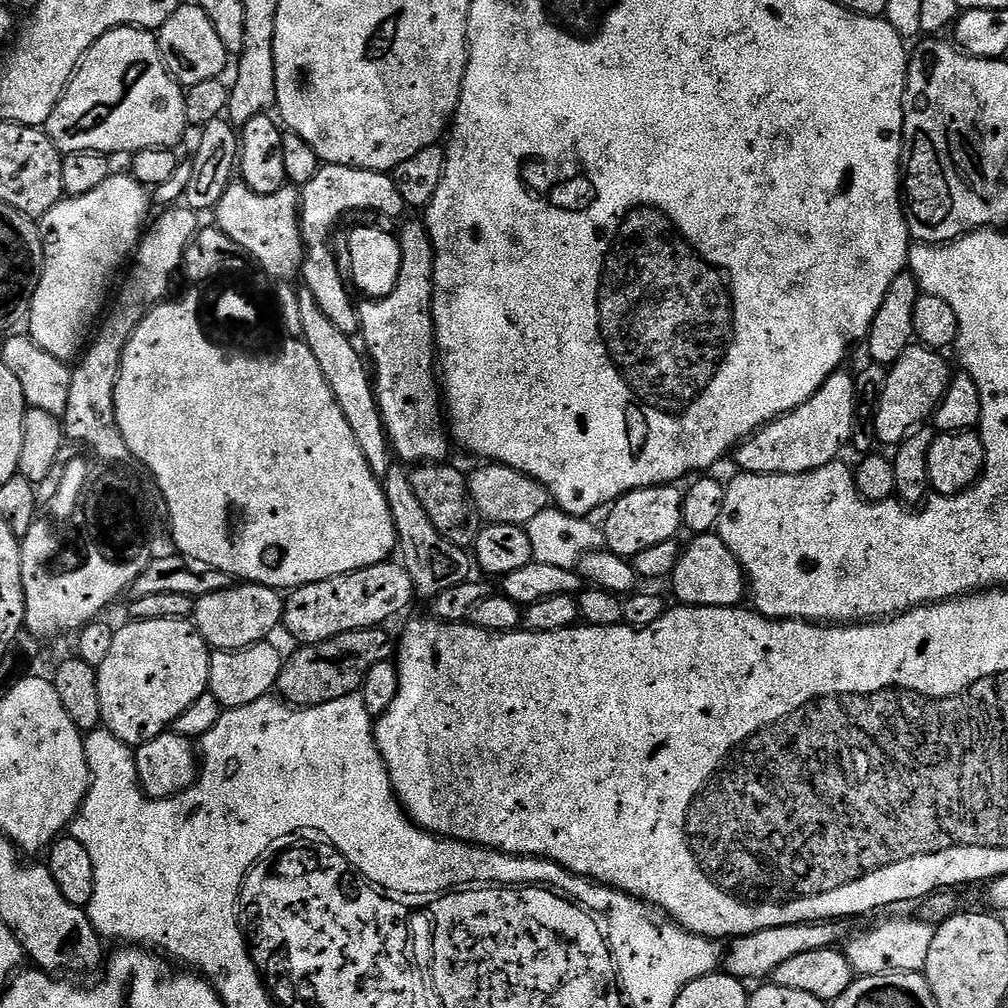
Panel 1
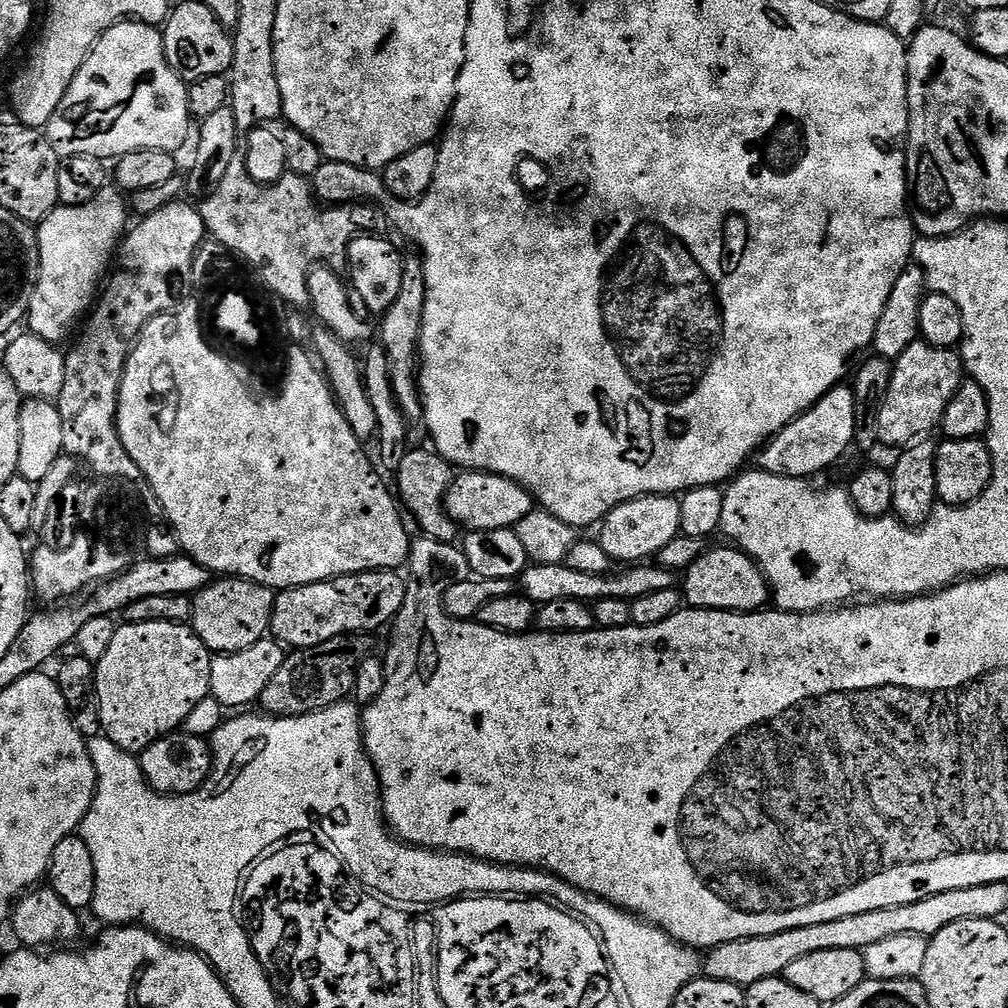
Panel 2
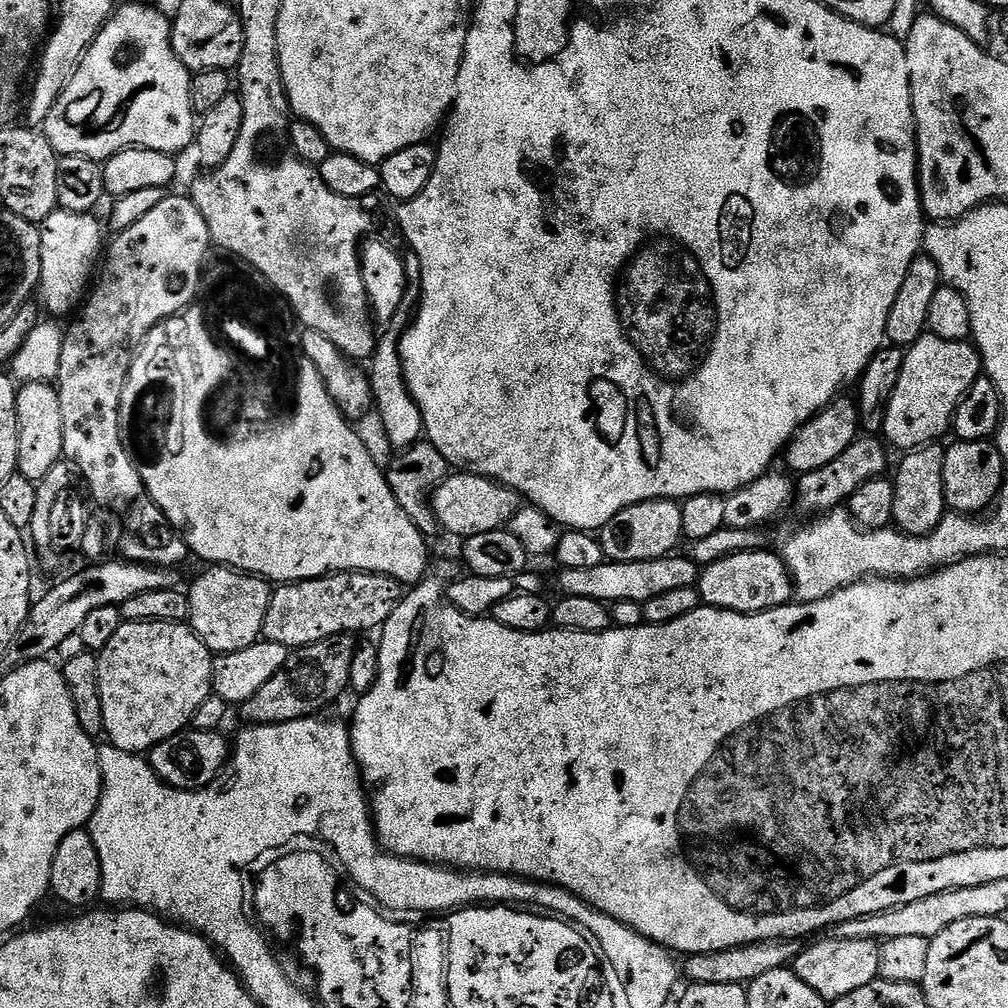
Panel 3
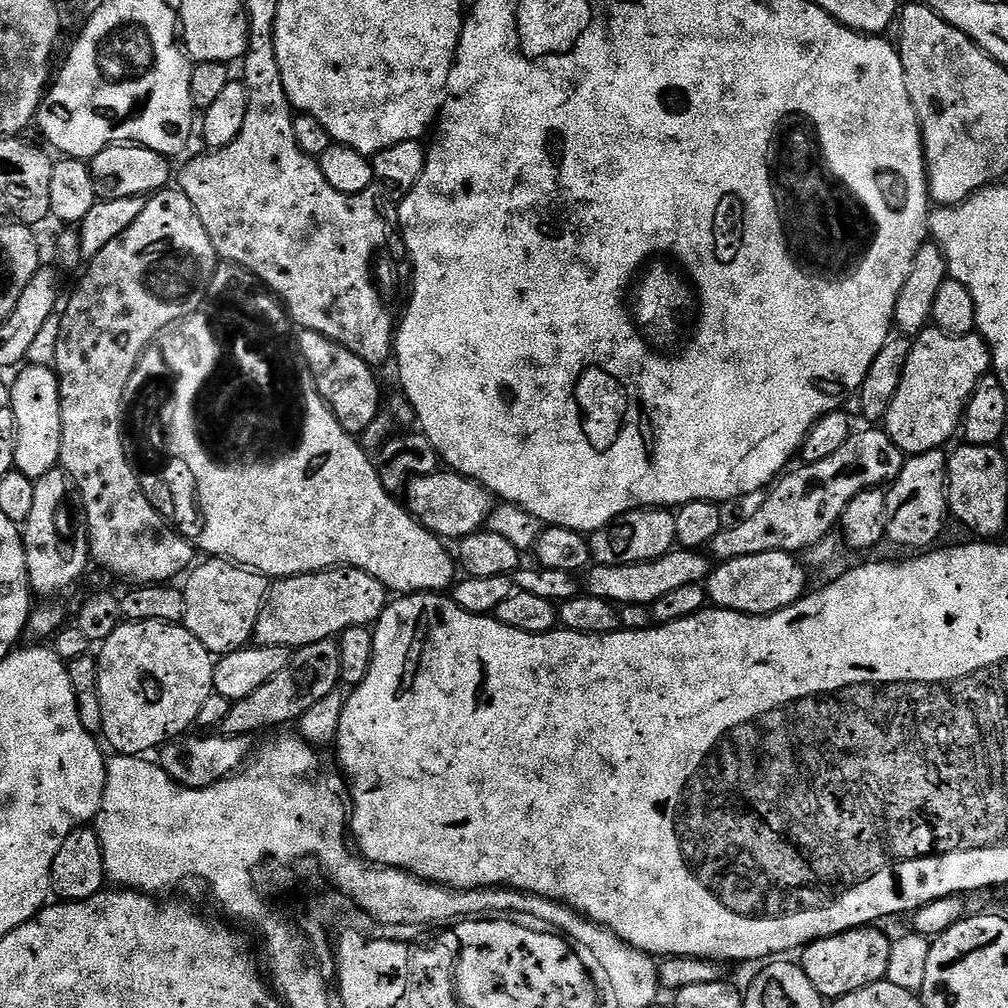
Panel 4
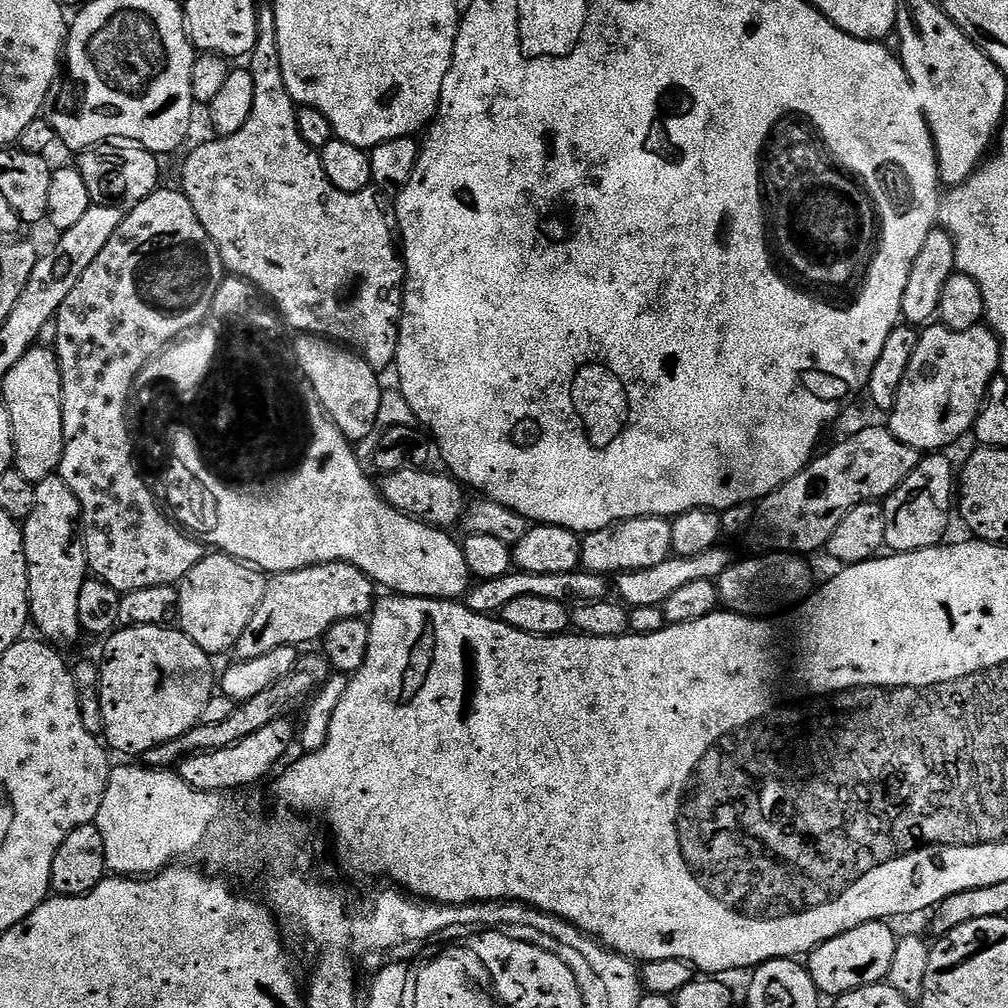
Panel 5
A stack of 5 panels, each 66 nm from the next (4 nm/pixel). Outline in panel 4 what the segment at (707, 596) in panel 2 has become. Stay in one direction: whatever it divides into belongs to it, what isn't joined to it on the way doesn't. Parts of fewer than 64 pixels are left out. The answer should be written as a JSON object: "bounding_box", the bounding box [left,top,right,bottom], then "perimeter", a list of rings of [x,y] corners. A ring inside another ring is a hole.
{"bounding_box":[706,552,810,616],"perimeter":[[[771,552],[770,554],[750,554],[746,558],[734,558],[717,563],[706,581],[708,599],[717,608],[741,612],[747,616],[769,616],[786,610],[798,603],[810,588],[808,572],[796,560],[799,559],[790,552]]]}

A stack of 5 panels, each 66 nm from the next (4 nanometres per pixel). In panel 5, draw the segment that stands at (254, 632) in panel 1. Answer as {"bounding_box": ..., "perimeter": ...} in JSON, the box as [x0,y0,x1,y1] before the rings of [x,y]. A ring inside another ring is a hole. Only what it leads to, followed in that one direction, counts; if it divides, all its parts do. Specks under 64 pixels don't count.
{"bounding_box":[178,554,269,658],"perimeter":[[[223,554],[215,555],[205,555],[204,560],[198,562],[198,566],[194,566],[194,570],[190,570],[190,574],[186,574],[186,578],[180,581],[178,585],[180,593],[178,627],[202,651],[213,658],[219,658],[223,652],[231,653],[235,649],[238,638],[242,638],[242,630],[246,630],[246,626],[250,626],[250,618],[254,618],[254,610],[258,610],[258,606],[266,594],[269,577],[259,568],[245,564],[243,560],[235,560],[234,557]]]}

